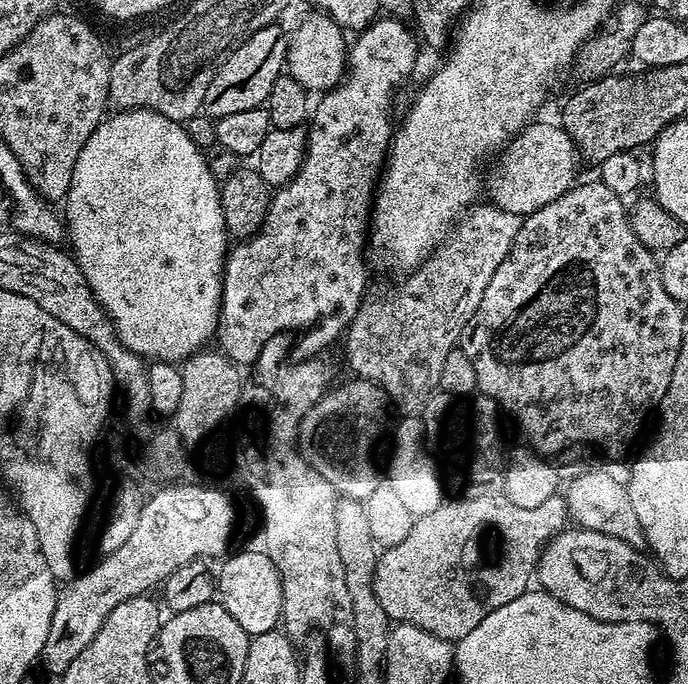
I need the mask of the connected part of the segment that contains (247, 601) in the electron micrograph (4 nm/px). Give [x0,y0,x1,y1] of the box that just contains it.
[218,550,284,637]

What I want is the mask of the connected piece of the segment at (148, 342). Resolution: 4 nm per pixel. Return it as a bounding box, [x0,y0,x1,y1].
[62,108,230,362]

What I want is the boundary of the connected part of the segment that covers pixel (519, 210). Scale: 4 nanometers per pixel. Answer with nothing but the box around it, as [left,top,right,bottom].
[486,123,578,218]

